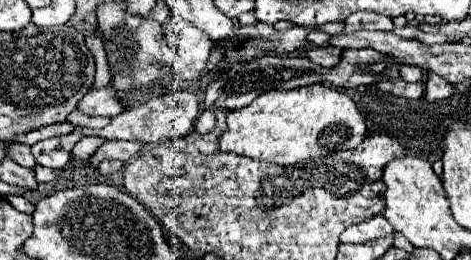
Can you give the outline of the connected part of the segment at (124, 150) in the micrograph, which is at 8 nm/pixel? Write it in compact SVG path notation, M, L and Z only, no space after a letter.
M104 141L100 145L100 149L96 149L96 153L90 157L90 161L86 163L88 169L96 171L98 165L102 161L110 161L110 159L120 159L120 161L128 161L132 155L136 155L140 151L140 143L138 141Z

